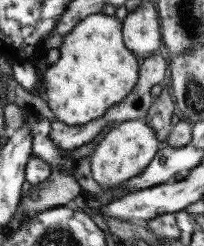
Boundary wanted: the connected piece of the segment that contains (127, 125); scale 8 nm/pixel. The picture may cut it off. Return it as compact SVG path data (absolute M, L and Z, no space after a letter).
M145 120L118 122L104 136L99 137L99 141L91 151L89 161L92 179L102 189L117 187L119 183L123 185L127 179L133 179L135 175L139 175L145 169L159 146L154 131Z

